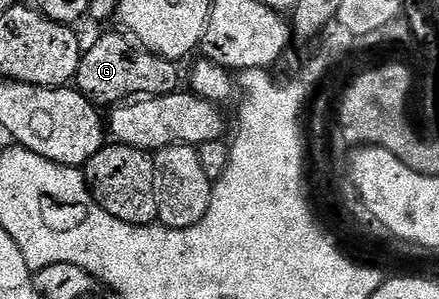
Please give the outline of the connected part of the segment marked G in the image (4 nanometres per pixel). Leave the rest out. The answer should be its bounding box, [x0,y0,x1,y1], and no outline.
[76,34,182,109]

